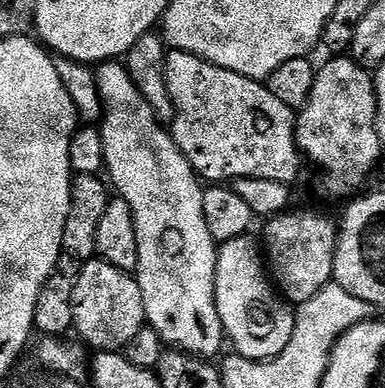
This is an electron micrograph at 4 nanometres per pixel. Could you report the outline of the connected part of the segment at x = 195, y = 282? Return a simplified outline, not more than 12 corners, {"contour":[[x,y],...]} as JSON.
{"contour":[[126,64],[94,72],[146,324],[218,358],[201,178]]}

